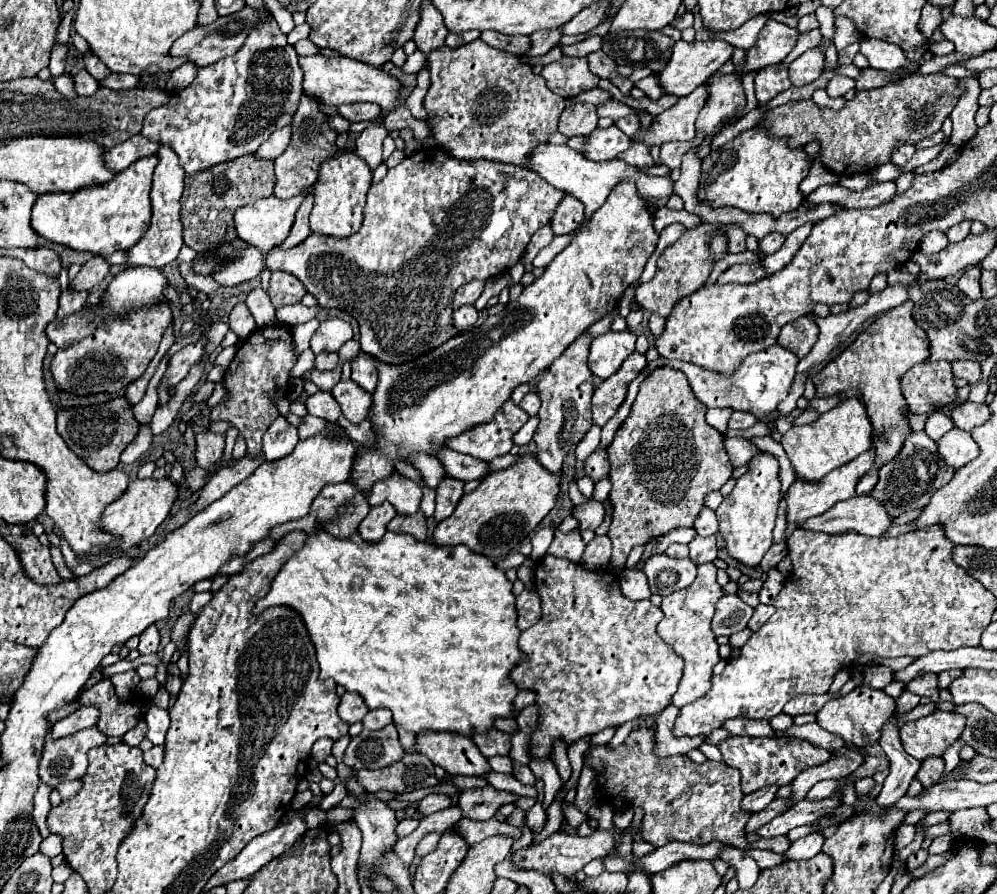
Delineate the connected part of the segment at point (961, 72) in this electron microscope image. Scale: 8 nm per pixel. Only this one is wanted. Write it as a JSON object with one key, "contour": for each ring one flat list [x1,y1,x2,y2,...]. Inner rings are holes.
{"contour":[[952,65,943,70,943,73,947,76,961,79,964,77,978,77,979,73,974,71,968,71,965,67]]}

